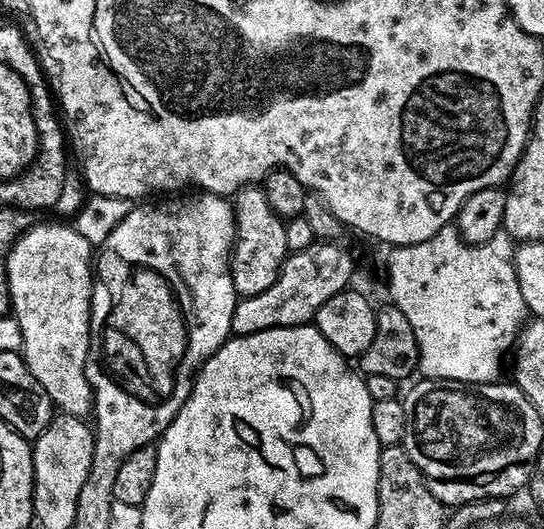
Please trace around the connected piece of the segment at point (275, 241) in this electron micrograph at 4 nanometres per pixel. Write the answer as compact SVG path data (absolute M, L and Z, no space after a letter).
M257 184L247 185L233 194L234 206L234 248L230 250L230 275L234 291L239 298L260 295L276 283L280 267L291 252L288 239L284 236L286 221L268 207L268 199Z

